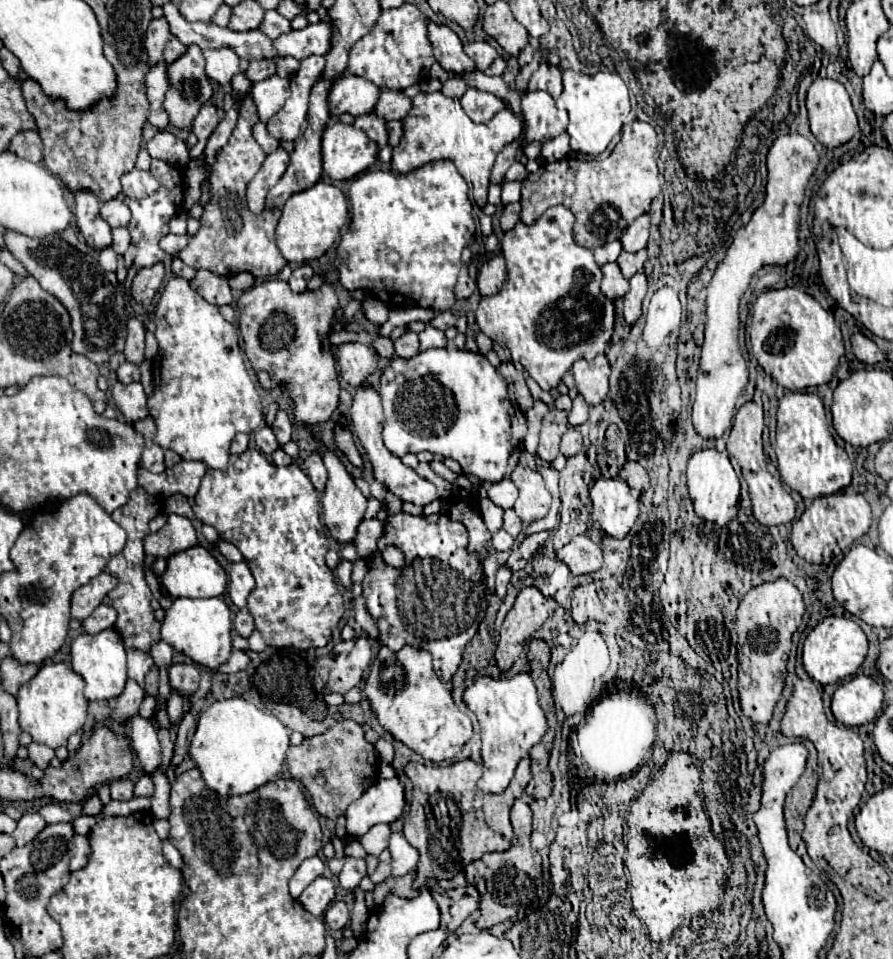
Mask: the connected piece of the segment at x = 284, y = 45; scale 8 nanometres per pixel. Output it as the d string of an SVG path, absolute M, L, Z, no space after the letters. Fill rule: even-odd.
M318 23L308 25L302 31L290 31L286 35L280 35L274 39L274 47L280 57L292 55L296 59L306 59L310 55L326 55L330 49L330 37L332 37L332 25L330 23Z

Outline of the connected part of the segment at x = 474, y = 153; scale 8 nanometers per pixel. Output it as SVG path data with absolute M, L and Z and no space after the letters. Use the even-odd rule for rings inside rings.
M420 91L412 101L414 109L404 119L404 137L400 145L394 147L392 169L396 173L408 173L434 159L450 159L454 161L460 175L466 179L476 205L484 207L494 159L504 145L508 145L522 133L522 121L514 117L514 113L508 107L504 107L488 123L474 123L464 113L458 99L450 99L440 91L436 93Z

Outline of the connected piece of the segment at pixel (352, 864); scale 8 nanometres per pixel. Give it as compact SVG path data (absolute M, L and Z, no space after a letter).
M346 857L344 859L344 867L338 875L340 879L340 885L344 889L356 889L360 879L364 877L364 871L366 871L366 863L360 861L360 859L354 859L354 857Z

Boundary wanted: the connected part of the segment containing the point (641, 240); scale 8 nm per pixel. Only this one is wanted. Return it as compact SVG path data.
M644 213L642 217L638 217L622 235L622 247L628 253L636 253L640 249L646 247L648 241L648 229L650 229L650 217Z

